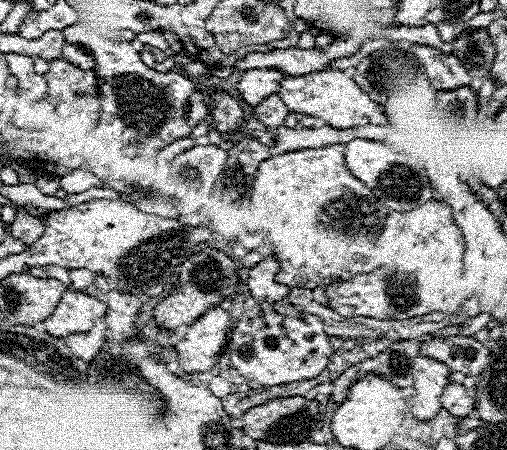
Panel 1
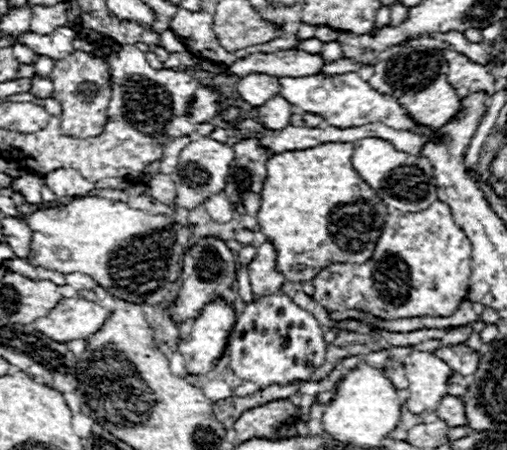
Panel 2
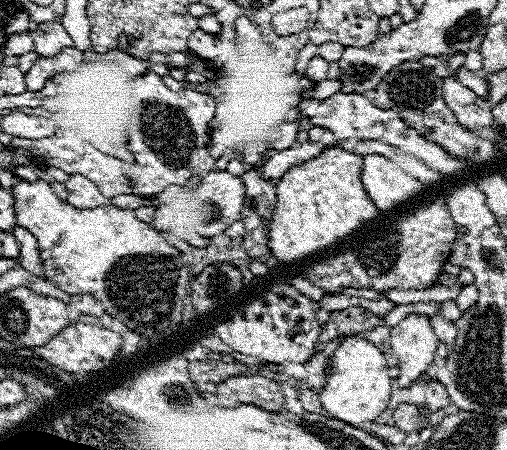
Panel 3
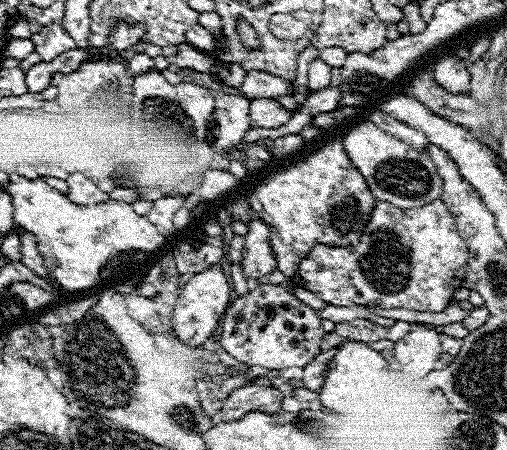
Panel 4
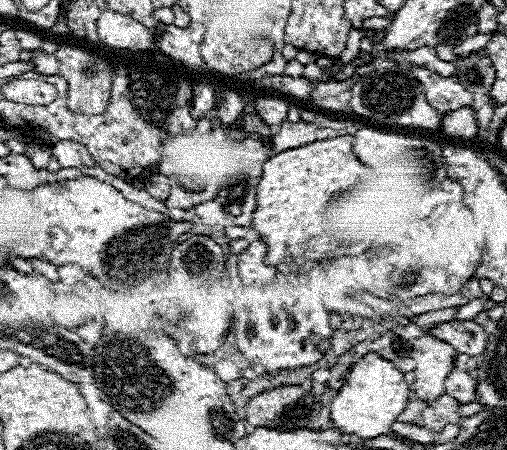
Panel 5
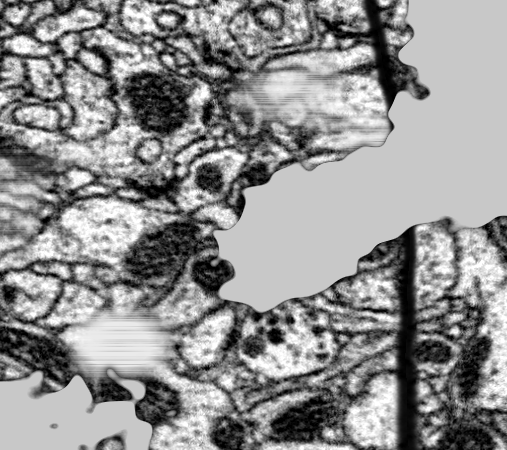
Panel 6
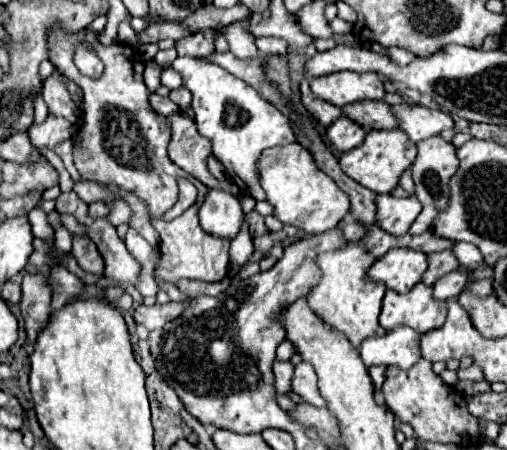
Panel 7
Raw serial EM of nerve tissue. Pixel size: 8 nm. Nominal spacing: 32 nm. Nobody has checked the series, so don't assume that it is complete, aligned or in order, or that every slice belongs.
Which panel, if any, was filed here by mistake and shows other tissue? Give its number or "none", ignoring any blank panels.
7

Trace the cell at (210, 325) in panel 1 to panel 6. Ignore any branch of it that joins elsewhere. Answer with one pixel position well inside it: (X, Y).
(207, 342)

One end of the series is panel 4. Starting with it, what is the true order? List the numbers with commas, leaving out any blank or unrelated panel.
4, 3, 2, 5, 1, 6

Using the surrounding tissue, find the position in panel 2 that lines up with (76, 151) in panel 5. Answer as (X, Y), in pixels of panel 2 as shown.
(69, 178)

